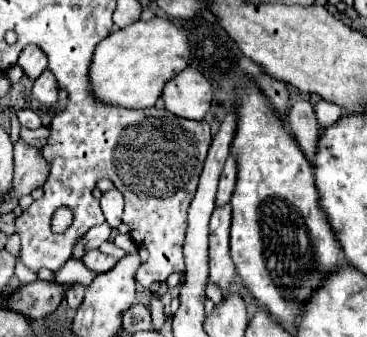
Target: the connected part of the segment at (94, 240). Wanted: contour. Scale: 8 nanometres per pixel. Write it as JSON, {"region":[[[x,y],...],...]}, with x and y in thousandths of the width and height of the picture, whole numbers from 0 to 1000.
{"region":[[[292,659],[270,665],[270,671],[253,671],[237,700],[226,700],[210,724],[204,724],[204,742],[199,742],[199,760],[204,766],[221,766],[232,742],[248,742],[248,736],[270,736],[270,724],[292,718],[302,700],[302,671]]]}

